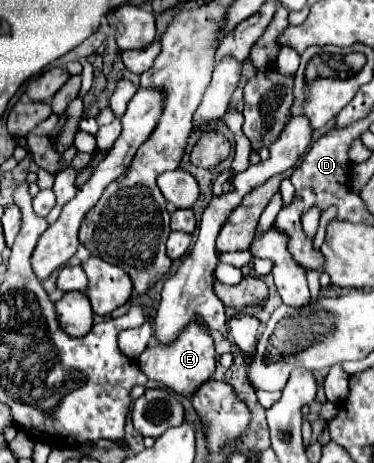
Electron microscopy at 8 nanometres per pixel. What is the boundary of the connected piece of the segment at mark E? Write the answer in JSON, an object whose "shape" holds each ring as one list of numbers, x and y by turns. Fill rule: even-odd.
{"shape":[[195,316,171,344,147,346,145,352,139,356,139,368,145,372,147,378,163,382,177,394,193,394,193,390,199,388,199,384,203,384,205,380,209,380,209,376,215,372,215,344,207,330,209,328,205,326,203,318]]}

